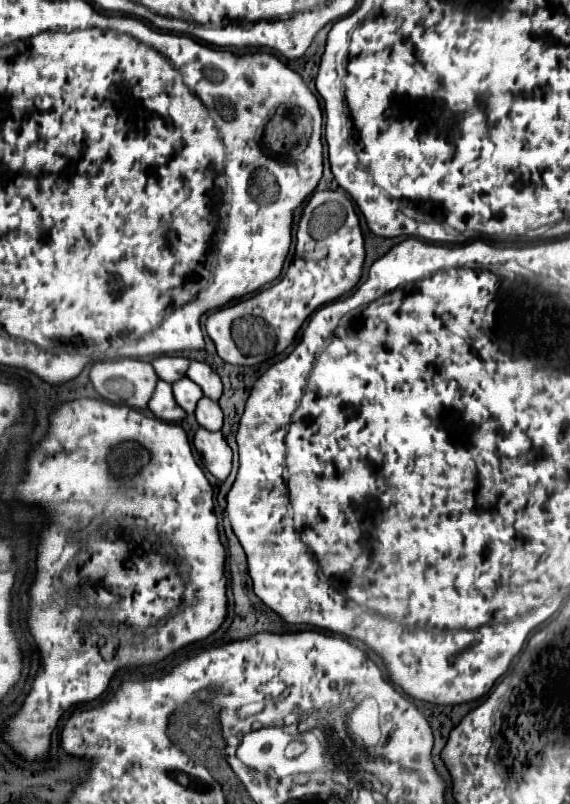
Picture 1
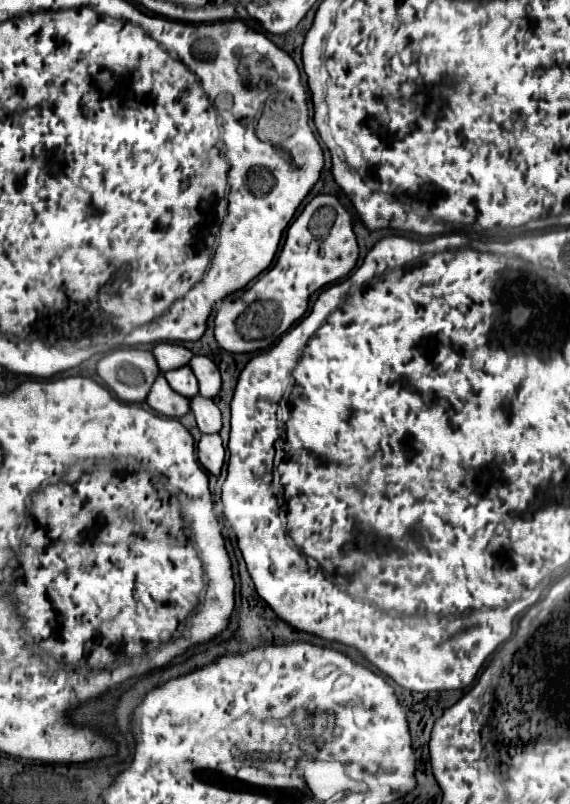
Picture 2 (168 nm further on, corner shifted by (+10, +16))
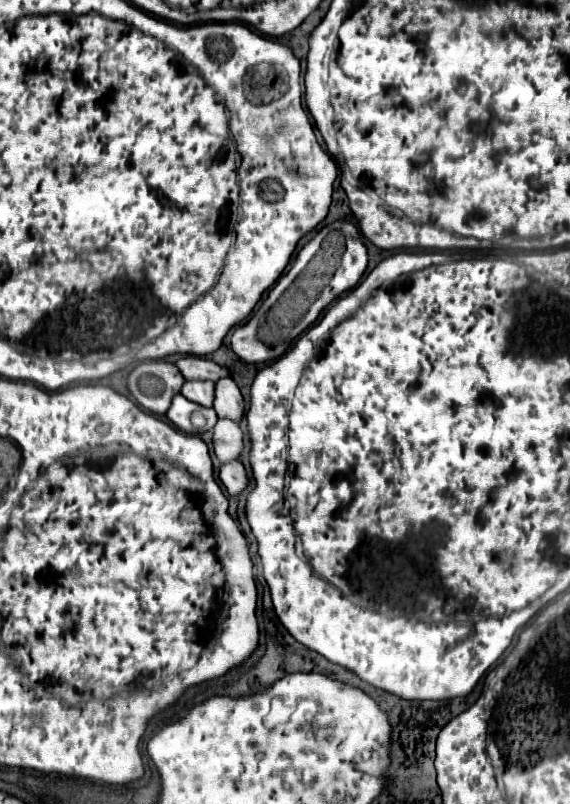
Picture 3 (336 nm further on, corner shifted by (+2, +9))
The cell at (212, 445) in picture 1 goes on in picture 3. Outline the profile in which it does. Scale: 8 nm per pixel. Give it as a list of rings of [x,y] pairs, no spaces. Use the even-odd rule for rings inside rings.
[[[238,459],[222,463],[220,465],[220,481],[224,483],[224,487],[228,489],[230,495],[238,495],[246,487],[246,483],[248,483],[244,465]]]

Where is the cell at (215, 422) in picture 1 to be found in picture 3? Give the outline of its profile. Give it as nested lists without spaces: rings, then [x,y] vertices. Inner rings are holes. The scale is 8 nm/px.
[[[218,419],[218,423],[212,429],[214,433],[214,453],[224,463],[230,459],[238,459],[242,451],[242,431],[236,421],[232,419]]]

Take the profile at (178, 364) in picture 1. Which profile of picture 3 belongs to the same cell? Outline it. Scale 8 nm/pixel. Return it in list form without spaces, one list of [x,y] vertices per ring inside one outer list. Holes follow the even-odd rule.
[[[188,355],[188,357],[180,357],[176,361],[176,367],[180,369],[182,377],[192,381],[192,379],[208,379],[208,381],[216,381],[216,379],[222,379],[222,377],[228,377],[228,371],[220,365],[216,365],[214,361],[210,359],[204,359],[204,357],[194,357],[194,355]]]

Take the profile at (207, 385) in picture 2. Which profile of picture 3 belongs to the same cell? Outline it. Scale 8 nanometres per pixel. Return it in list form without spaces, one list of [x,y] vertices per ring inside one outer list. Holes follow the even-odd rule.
[[[218,379],[214,389],[214,411],[218,417],[228,417],[234,421],[240,421],[244,411],[244,399],[240,395],[240,389],[232,379]]]

